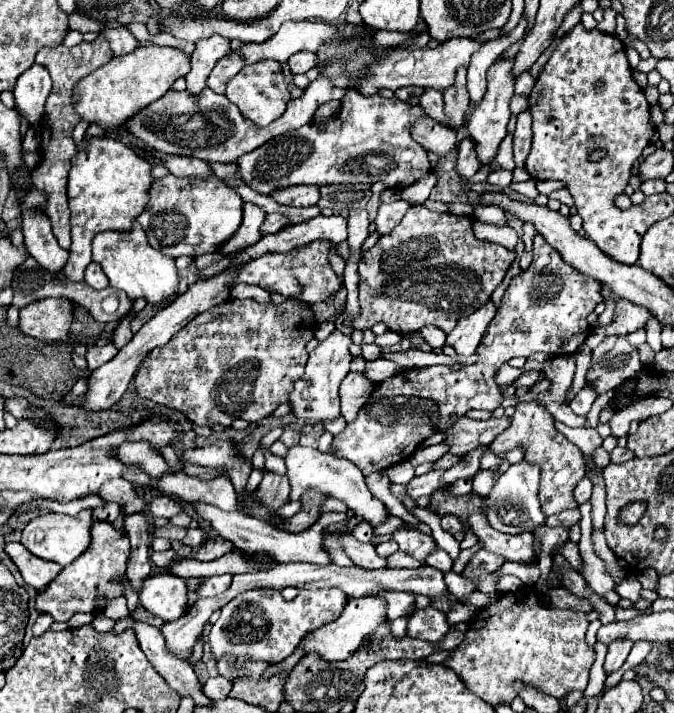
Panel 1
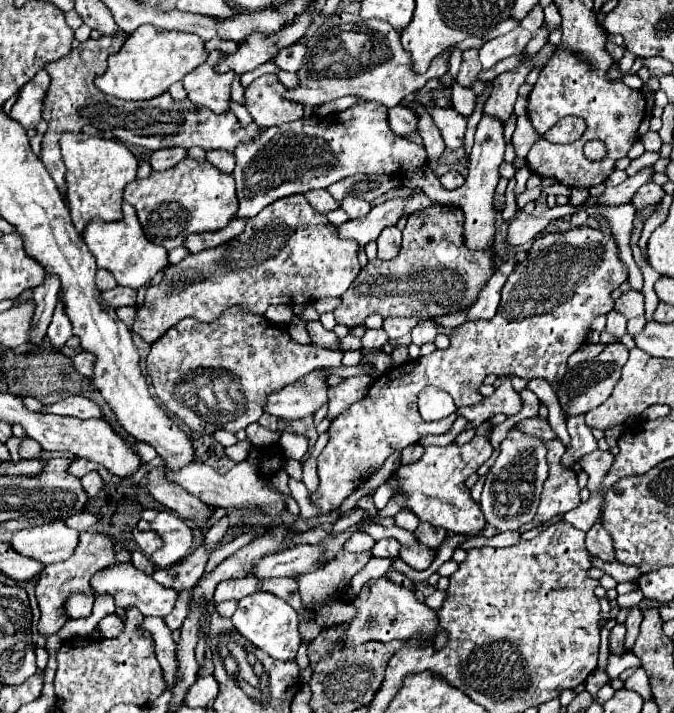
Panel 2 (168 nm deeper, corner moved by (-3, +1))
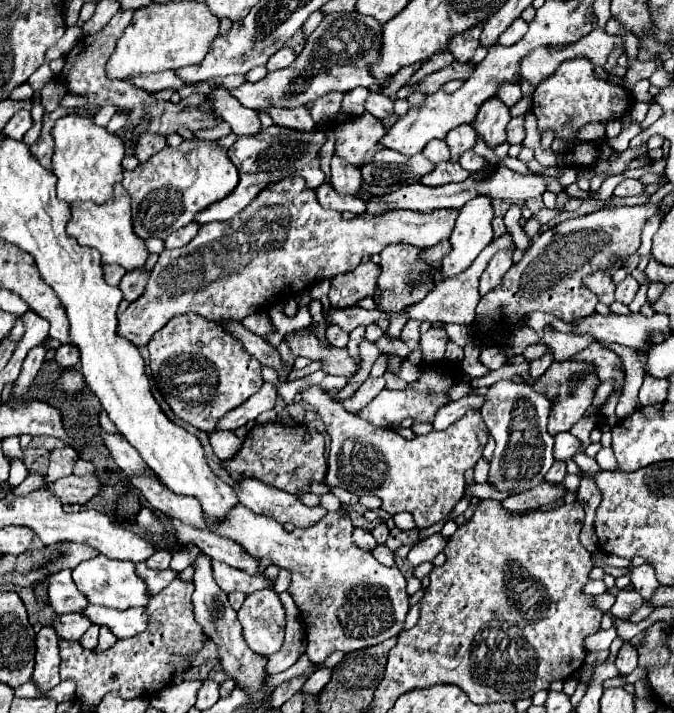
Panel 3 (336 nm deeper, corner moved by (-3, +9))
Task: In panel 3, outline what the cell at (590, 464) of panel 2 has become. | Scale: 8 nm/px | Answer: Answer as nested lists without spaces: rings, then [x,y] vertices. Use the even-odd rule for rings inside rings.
[[[557,433],[555,435],[555,447],[553,447],[553,457],[555,461],[567,461],[573,459],[573,453],[579,449],[577,437],[571,433]]]

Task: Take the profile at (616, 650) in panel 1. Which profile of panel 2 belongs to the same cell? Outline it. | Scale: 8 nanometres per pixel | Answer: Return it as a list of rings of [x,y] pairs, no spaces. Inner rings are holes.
[[[633,607],[633,609],[629,611],[629,615],[627,615],[627,621],[625,621],[625,627],[627,627],[627,635],[625,635],[625,643],[623,643],[627,651],[633,647],[633,641],[637,639],[637,633],[639,633],[639,625],[641,625],[641,619],[643,619],[643,615],[641,615],[641,611],[639,611],[637,607]]]

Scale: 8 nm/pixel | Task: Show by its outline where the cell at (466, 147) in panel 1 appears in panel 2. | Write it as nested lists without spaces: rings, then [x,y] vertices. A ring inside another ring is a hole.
[[[449,171],[449,173],[445,173],[443,177],[441,177],[441,185],[445,187],[445,189],[457,189],[457,187],[461,187],[465,183],[465,177],[461,175],[461,173],[457,173],[455,177],[453,177],[453,171]]]

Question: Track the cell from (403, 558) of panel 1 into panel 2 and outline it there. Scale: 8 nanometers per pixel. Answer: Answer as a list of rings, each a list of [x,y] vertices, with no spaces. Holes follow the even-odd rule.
[[[421,545],[421,547],[401,547],[399,557],[409,567],[423,571],[423,569],[427,569],[431,565],[431,561],[435,559],[435,553],[429,547],[425,547],[425,545]]]

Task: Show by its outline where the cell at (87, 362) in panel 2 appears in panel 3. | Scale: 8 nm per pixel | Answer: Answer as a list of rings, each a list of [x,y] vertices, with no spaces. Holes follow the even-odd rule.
[[[61,345],[55,351],[55,361],[59,367],[71,367],[79,363],[79,349],[75,345]]]

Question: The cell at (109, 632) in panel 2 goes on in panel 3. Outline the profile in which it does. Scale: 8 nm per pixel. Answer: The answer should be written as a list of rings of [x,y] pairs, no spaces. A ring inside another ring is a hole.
[[[67,613],[67,615],[57,615],[57,619],[51,623],[51,627],[59,633],[61,639],[77,641],[91,627],[91,623],[81,613]]]

